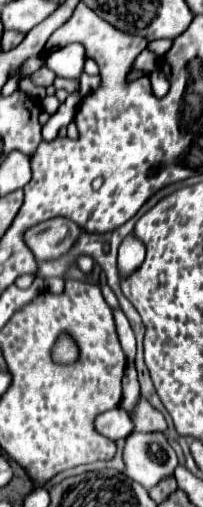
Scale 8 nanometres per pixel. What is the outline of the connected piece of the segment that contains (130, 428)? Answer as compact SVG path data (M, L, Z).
M114 408L114 410L98 414L94 420L94 428L98 434L110 440L120 440L134 432L134 422L130 420L124 408Z

